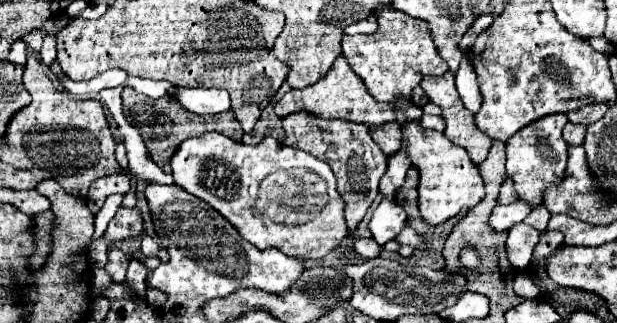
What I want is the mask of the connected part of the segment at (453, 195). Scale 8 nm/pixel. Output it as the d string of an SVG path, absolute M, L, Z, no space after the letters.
M410 121L402 127L402 139L406 141L406 151L412 165L420 171L418 203L426 223L440 225L446 219L458 215L462 209L472 209L480 203L484 197L484 179L480 177L478 165L472 163L470 155L462 147L450 143L440 131L422 129L418 121Z

